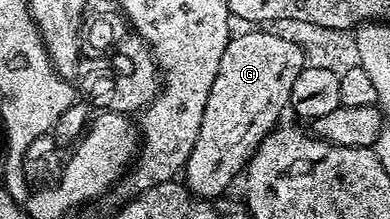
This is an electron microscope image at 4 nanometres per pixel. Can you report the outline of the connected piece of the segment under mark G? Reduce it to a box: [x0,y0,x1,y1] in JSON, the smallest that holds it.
[183,28,307,200]

